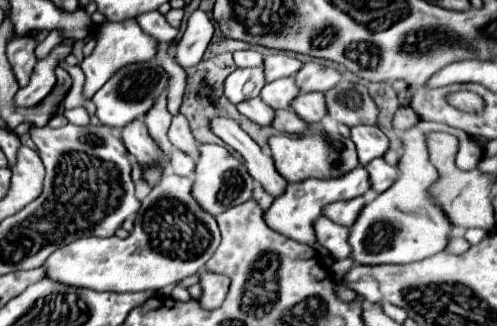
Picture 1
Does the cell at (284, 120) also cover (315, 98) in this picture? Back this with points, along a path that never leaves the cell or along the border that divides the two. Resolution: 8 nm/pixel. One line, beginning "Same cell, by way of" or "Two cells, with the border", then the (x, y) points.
Two cells, with the border (290, 108), (299, 117), (301, 117), (303, 121), (306, 121), (310, 126)

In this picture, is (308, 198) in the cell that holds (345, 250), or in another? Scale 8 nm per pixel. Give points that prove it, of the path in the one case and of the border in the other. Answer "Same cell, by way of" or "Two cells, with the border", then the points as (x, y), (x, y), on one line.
Two cells, with the border (323, 216), (320, 219), (317, 219), (317, 221), (315, 221), (314, 228), (319, 243), (325, 249), (327, 249), (327, 251), (329, 251), (330, 256)

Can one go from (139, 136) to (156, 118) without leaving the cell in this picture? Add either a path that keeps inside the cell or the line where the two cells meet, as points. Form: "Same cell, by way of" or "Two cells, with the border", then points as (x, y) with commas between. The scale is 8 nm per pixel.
Two cells, with the border (143, 119), (144, 122), (147, 124), (151, 137), (159, 144), (159, 147), (161, 147), (161, 149), (164, 151), (164, 154), (168, 158), (170, 158)

